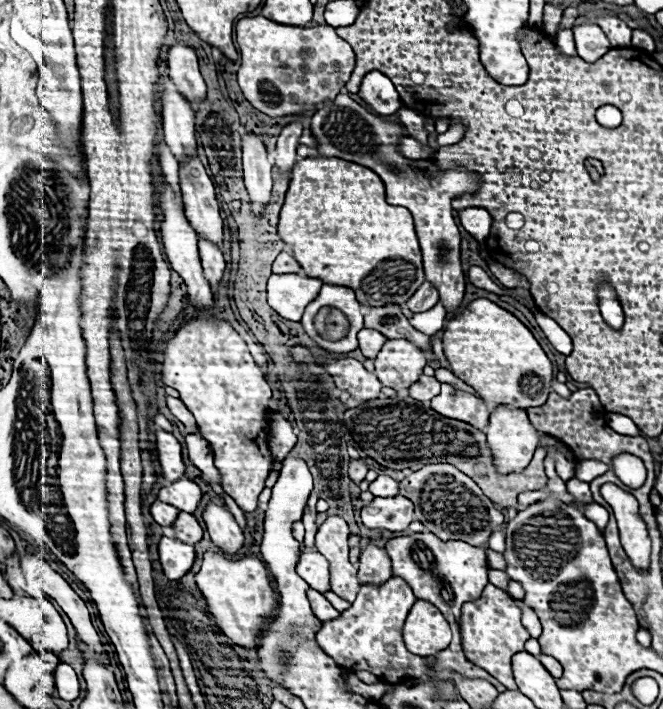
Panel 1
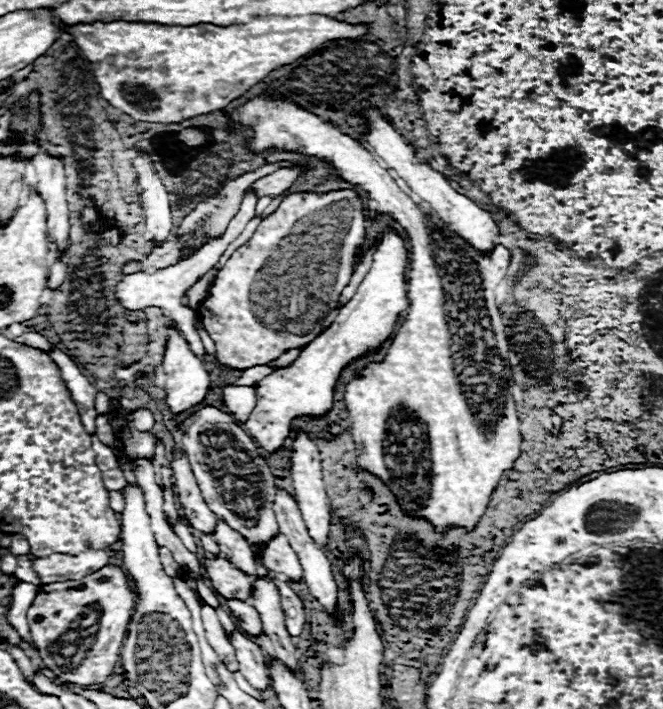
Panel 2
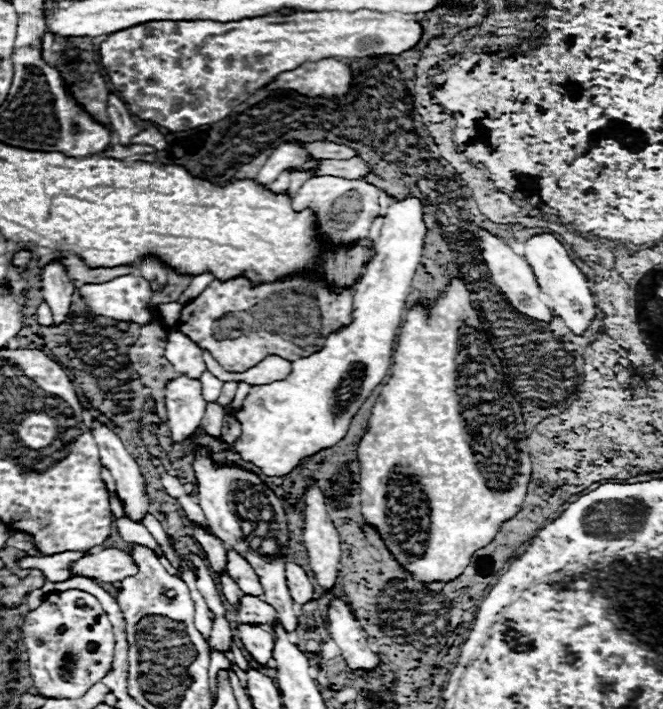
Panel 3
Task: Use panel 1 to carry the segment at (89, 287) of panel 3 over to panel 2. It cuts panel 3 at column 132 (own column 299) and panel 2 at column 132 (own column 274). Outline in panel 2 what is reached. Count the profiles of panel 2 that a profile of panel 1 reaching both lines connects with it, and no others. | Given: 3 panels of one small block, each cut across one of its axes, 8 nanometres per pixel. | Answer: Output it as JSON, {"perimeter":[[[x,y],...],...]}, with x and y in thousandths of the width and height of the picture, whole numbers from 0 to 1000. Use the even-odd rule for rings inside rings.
{"perimeter":[[[371,274],[371,279],[365,282],[362,296],[359,296],[356,305],[347,310],[347,316],[344,316],[338,333],[329,336],[329,339],[317,339],[317,344],[311,344],[308,350],[302,350],[290,364],[275,367],[275,370],[268,370],[268,372],[259,372],[259,375],[253,375],[253,378],[235,381],[232,386],[205,384],[205,386],[187,389],[187,395],[178,398],[178,401],[175,401],[175,409],[172,409],[178,426],[181,426],[190,437],[217,437],[217,434],[223,434],[223,432],[238,432],[238,434],[250,437],[250,440],[268,454],[268,463],[271,463],[271,468],[278,471],[278,477],[281,477],[288,495],[291,498],[302,496],[302,491],[305,491],[309,501],[311,495],[303,477],[299,468],[296,468],[296,463],[293,463],[293,437],[275,432],[275,429],[271,429],[271,420],[281,415],[281,409],[284,409],[302,389],[308,389],[308,386],[329,370],[329,364],[332,364],[335,355],[341,353],[341,347],[344,347],[344,344],[368,324],[368,319],[383,307],[386,288],[389,288],[389,276],[386,276],[386,274]],[[293,488],[302,488],[302,491],[293,491]]]}

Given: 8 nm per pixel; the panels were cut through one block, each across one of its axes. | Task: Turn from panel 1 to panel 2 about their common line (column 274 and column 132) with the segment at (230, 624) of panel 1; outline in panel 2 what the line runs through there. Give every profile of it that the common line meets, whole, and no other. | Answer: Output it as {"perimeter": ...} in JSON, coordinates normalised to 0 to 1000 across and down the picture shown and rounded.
{"perimeter":[[[163,795],[163,801],[124,818],[60,827],[42,860],[42,883],[66,942],[100,962],[139,968],[172,951],[199,863],[202,835],[193,827],[193,815],[178,798]]]}

